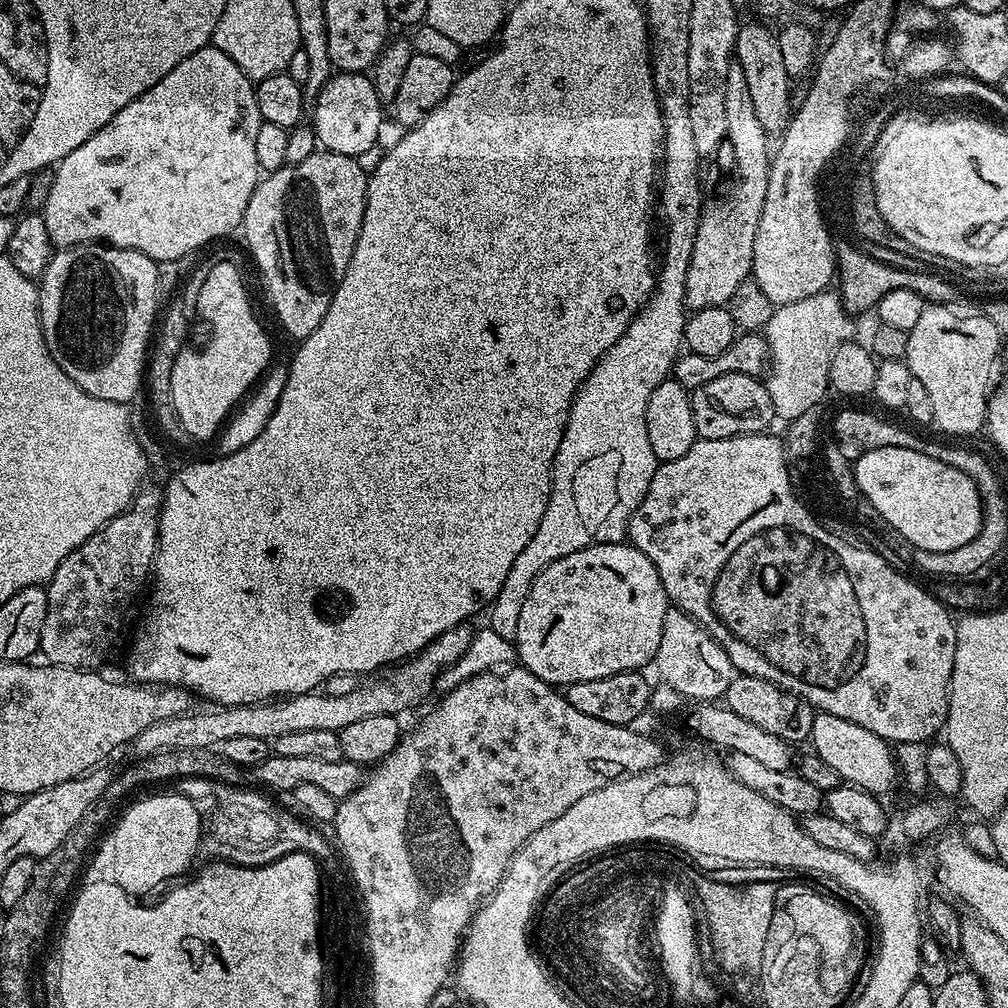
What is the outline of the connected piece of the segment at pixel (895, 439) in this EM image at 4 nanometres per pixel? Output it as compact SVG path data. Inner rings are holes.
M844 408L836 416L832 428L844 440L849 440L856 447L856 450L869 452L875 448L885 448L886 446L898 446L906 450L918 450L918 454L926 454L930 458L938 458L938 462L946 462L946 466L954 466L954 470L962 470L978 486L978 490L984 488L984 468L994 466L993 461L988 456L983 456L980 452L975 452L972 448L955 448L955 443L939 444L936 440L923 440L920 436L915 436L911 432L911 427L903 428L900 424L895 424L892 420L883 420L880 416L875 416L872 412L859 412L856 408Z

